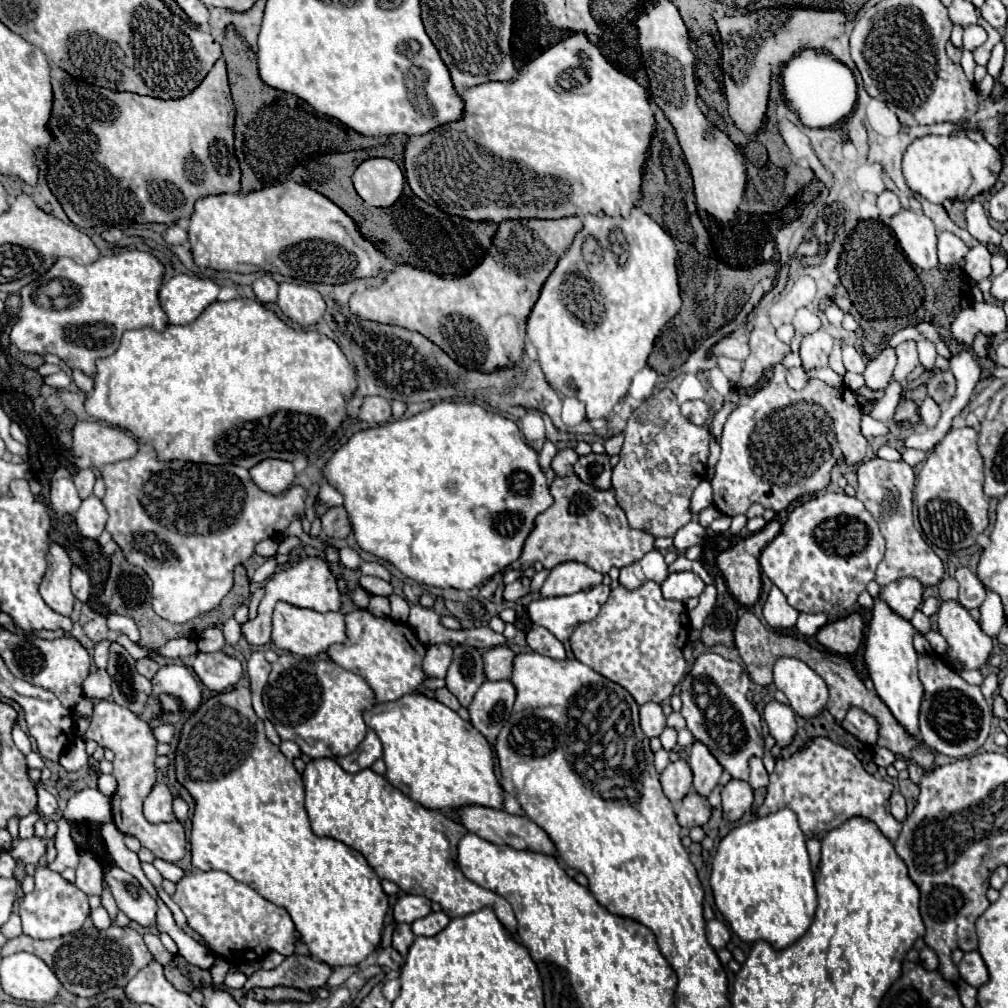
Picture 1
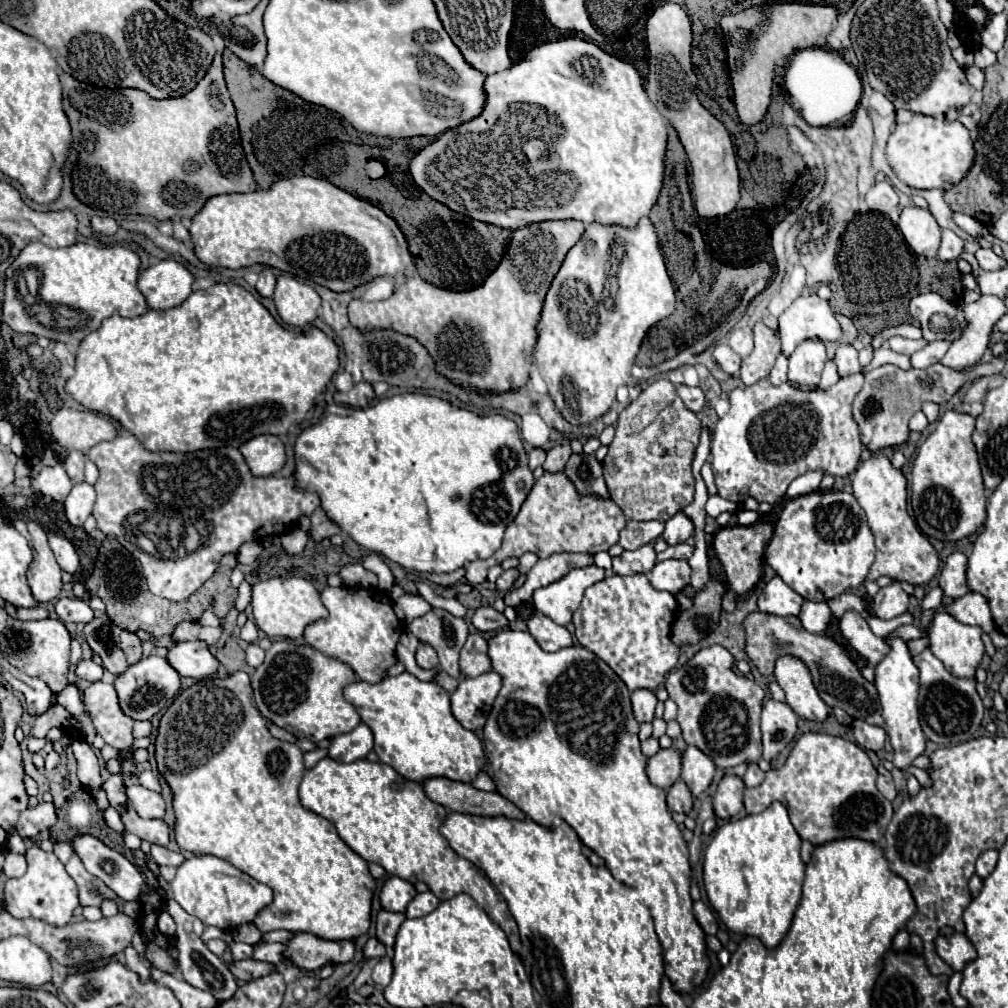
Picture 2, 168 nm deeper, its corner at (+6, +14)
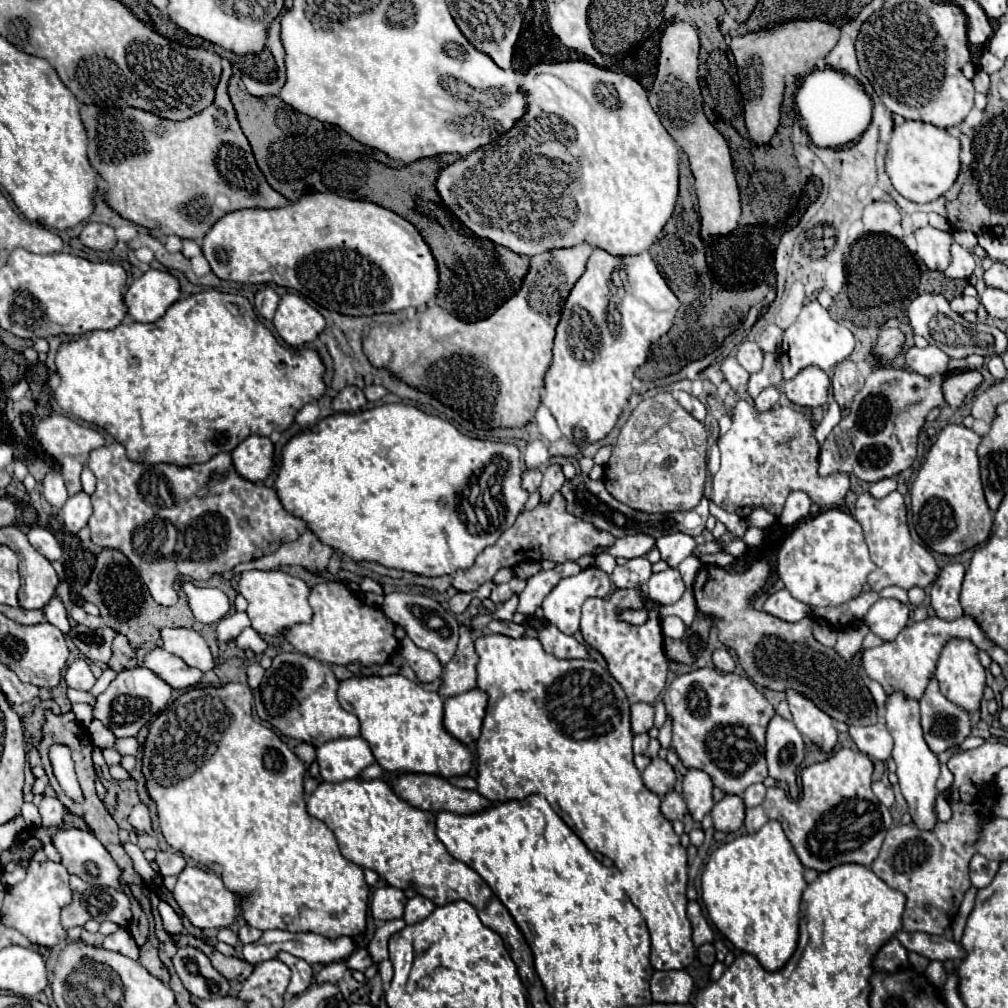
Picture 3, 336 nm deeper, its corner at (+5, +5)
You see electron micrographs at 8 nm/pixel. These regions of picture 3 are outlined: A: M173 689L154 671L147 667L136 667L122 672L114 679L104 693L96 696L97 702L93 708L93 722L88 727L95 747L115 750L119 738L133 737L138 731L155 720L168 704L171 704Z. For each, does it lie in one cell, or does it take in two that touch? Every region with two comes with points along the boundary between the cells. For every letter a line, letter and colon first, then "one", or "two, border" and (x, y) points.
A: two, border (93, 718), (100, 719), (118, 738)

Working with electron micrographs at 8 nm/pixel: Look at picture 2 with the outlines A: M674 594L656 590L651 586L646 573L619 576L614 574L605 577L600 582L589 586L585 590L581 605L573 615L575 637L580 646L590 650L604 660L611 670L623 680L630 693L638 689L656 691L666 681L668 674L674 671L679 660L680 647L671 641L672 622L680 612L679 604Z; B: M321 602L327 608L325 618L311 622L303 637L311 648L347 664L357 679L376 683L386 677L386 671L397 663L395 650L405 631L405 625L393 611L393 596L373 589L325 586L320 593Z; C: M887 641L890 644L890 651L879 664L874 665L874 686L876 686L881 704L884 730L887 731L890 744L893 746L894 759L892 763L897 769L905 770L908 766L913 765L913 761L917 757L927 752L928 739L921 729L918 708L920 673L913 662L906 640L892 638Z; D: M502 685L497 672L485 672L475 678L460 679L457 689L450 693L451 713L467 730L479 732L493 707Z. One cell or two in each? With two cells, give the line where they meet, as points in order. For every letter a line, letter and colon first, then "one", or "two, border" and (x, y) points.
A: one
B: one
C: one
D: one

